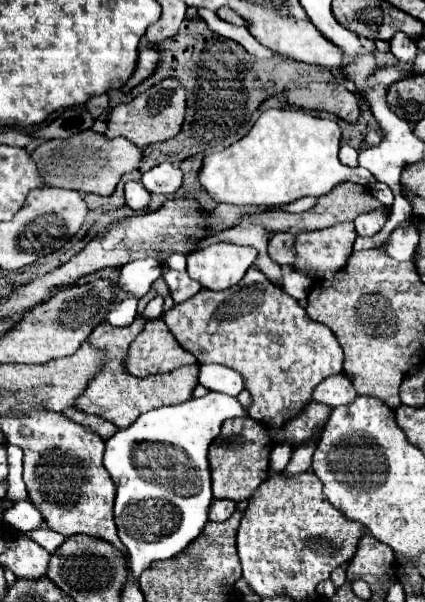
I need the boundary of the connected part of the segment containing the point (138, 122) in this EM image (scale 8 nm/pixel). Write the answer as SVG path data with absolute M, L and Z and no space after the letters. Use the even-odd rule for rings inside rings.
M166 78L160 82L160 86L152 86L138 98L134 98L130 104L116 106L108 116L108 128L104 132L104 138L118 138L124 136L134 146L150 146L158 142L166 142L174 138L184 122L184 110L186 110L186 90L180 86L178 80Z

